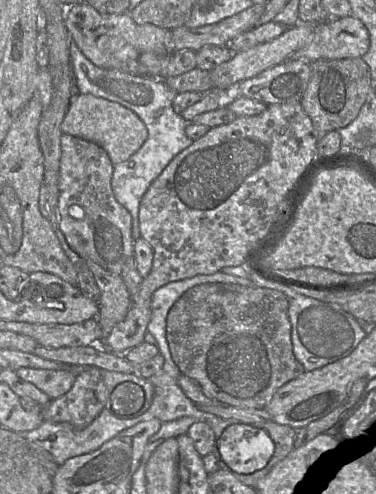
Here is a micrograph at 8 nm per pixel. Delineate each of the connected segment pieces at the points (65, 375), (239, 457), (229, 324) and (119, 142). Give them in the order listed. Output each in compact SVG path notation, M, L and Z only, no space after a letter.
M19 368L15 372L22 380L32 383L39 390L47 394L51 400L66 394L76 379L76 374L69 369Z
M234 424L222 432L212 453L231 471L251 474L267 465L274 449L273 441L264 430Z
M221 283L197 285L183 293L167 314L166 339L172 360L179 368L181 374L198 383L204 391L209 393L218 402L237 408L265 409L280 387L306 372L303 365L295 358L293 353L288 308L289 301L287 296L278 290Z
M83 93L72 96L61 123L61 130L63 133L99 144L114 165L129 159L148 137L145 123L134 111L120 103Z

